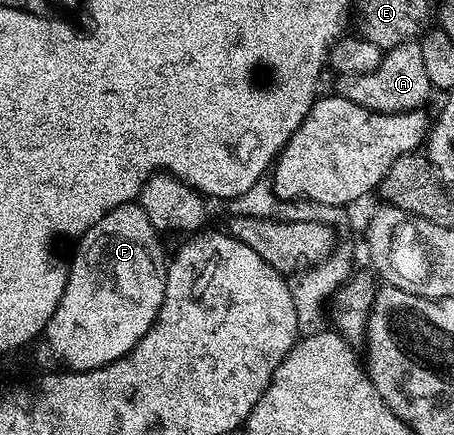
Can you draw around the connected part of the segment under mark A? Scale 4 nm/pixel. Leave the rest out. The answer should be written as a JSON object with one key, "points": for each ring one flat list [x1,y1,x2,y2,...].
{"points":[[417,40,405,41,385,50,378,68,371,73,343,73,337,78,333,92,339,97,352,99,373,113,407,113,409,109,422,109,432,94,428,71,424,71,424,55,420,55]]}

